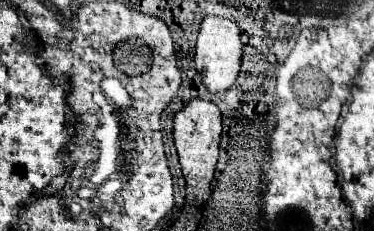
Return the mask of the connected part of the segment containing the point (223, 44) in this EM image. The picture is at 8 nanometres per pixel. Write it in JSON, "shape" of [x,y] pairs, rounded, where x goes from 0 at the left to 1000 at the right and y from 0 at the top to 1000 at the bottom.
{"shape":[[[548,74],[548,91],[537,100],[527,212],[521,212],[521,299],[537,325],[537,351],[559,403],[607,394],[628,359],[634,316],[644,299],[644,229],[650,229],[650,195],[634,108],[612,82]]]}

